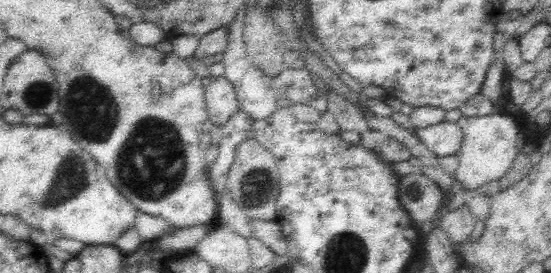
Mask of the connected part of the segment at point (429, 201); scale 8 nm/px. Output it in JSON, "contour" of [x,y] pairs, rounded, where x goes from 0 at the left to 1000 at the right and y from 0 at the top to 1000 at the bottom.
{"contour":[[[770,634],[740,637],[724,652],[724,740],[755,817],[780,813],[795,758],[819,729]]]}

